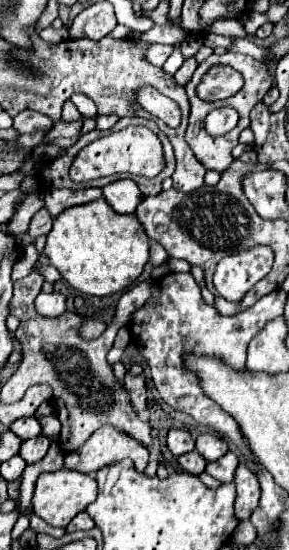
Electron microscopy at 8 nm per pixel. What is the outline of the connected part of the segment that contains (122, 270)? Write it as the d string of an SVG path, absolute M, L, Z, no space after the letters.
M120 179L102 187L104 199L96 199L84 205L70 207L54 219L54 227L48 233L44 253L60 275L80 293L86 295L112 295L130 287L142 273L148 261L148 235L140 227L134 213L142 193L132 179Z

